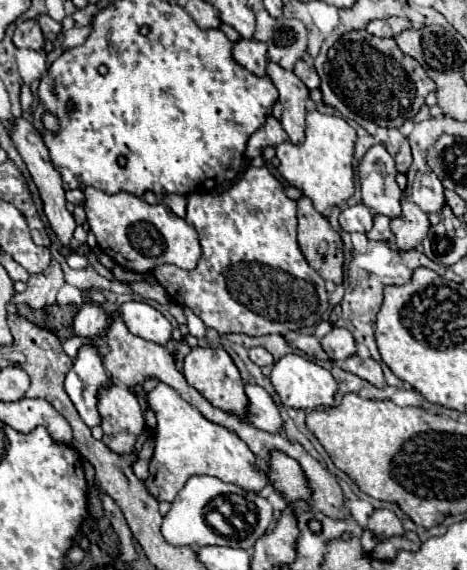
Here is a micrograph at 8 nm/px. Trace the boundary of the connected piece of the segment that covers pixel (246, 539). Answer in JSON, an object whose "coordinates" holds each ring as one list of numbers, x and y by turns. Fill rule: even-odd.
{"coordinates":[[195,475,185,483,185,487,173,499,169,513,163,517,161,533,175,547,187,545,193,549,201,549,205,545,227,545,227,547,251,549,253,543,271,527,271,523,273,523,273,509,267,499,259,497,253,491,245,491,237,485,223,483,217,477],[209,509,217,509,217,511,223,509,223,515,227,519,233,517,233,513,235,513,235,535,233,537,223,537,221,533,217,533,213,527,207,525,205,513]]}

